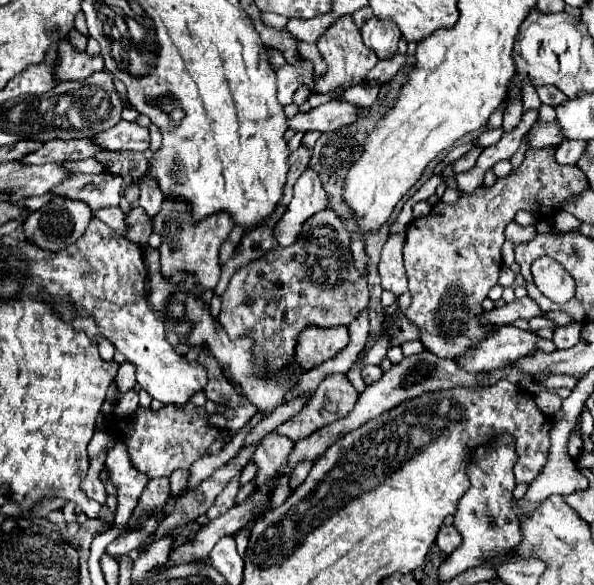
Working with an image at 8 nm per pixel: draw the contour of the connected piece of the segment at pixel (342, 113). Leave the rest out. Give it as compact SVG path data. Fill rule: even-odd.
M337 98L313 108L307 114L299 112L295 118L289 118L289 126L299 132L309 132L309 130L331 132L331 130L339 130L341 126L353 124L357 120L357 114L359 114L359 106L343 98Z

